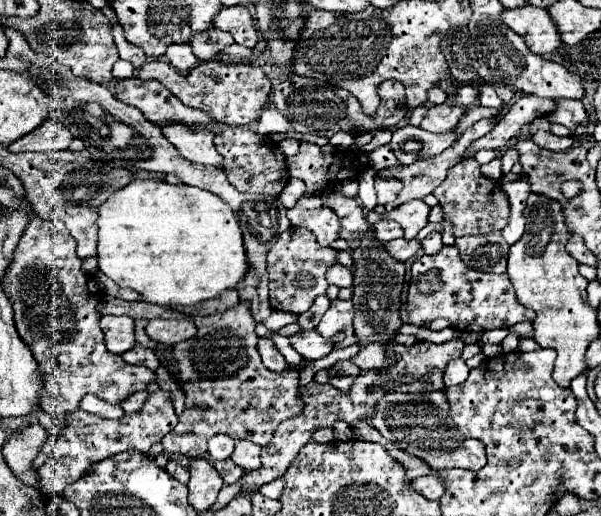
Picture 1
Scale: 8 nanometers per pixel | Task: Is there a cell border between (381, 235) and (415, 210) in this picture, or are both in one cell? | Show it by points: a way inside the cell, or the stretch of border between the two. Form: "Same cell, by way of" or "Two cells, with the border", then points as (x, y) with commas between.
Two cells, with the border (373, 228), (373, 226), (380, 221), (392, 220), (396, 223), (399, 223), (399, 226), (402, 226), (403, 238)

